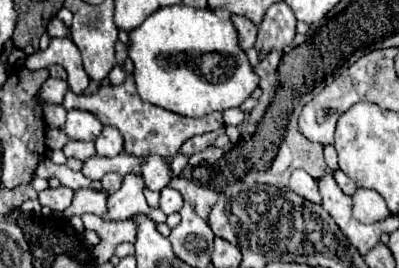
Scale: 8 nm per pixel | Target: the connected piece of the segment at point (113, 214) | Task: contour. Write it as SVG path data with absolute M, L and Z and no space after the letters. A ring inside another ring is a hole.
M136 174L124 176L122 188L108 196L108 210L102 218L110 220L110 222L118 222L118 220L128 220L136 214L148 214L152 220L164 222L166 214L162 214L162 210L150 208L146 204L142 190L144 190L142 178L138 178Z

